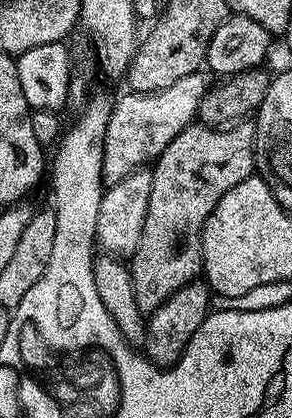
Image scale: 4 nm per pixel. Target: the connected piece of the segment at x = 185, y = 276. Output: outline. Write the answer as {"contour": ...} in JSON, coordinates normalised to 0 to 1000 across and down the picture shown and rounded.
{"contour":[[[818,292],[767,306],[719,306],[709,297],[651,297],[551,364],[521,392],[521,464],[507,464],[507,512],[493,512],[493,550],[479,550],[479,579],[442,615],[452,679],[466,684],[466,722],[479,722],[490,751],[510,751],[548,732],[603,694],[682,667],[692,651],[692,553],[753,474],[873,419],[870,400],[870,299]]]}

